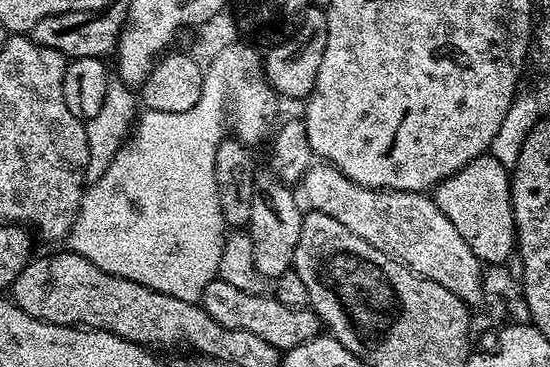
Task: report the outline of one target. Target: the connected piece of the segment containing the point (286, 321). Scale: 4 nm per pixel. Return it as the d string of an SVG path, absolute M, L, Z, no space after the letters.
M220 279L207 283L199 304L215 323L235 331L251 331L251 335L259 335L259 339L282 351L307 343L323 329L317 314L308 307L287 307L287 303L272 295L248 294Z

